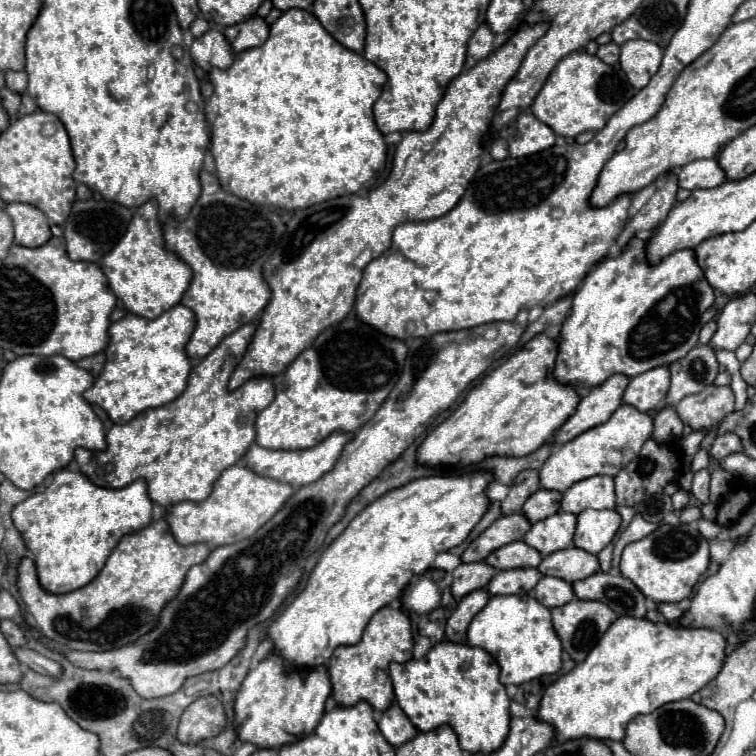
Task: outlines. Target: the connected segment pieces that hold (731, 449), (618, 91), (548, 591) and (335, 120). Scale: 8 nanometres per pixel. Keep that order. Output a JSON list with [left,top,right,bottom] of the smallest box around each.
[[710,434,742,460],[532,52,636,138],[534,576,574,608],[204,8,388,210]]

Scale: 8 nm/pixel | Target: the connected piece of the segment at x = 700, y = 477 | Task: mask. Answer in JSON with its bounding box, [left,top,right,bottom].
[692,470,710,504]

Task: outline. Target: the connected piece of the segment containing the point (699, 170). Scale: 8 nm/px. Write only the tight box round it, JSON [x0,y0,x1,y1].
[678,158,724,190]

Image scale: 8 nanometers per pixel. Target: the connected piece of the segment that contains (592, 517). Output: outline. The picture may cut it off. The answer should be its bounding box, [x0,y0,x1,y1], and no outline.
[574,510,620,554]

